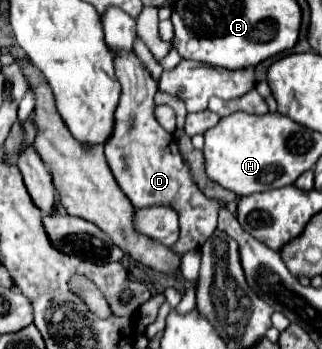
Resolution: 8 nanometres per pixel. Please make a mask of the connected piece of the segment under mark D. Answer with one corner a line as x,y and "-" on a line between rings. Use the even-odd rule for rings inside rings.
118,51
114,55
114,67
122,85
122,95
116,109
116,131
104,145
112,175
136,209
148,205
168,205
180,215
180,237
172,251
182,255
192,249
200,249
204,241
216,231
218,211
224,207
224,201
210,199
200,191
192,179
190,165
178,151
174,135
166,133
158,125
154,117
154,93
158,87
136,53

